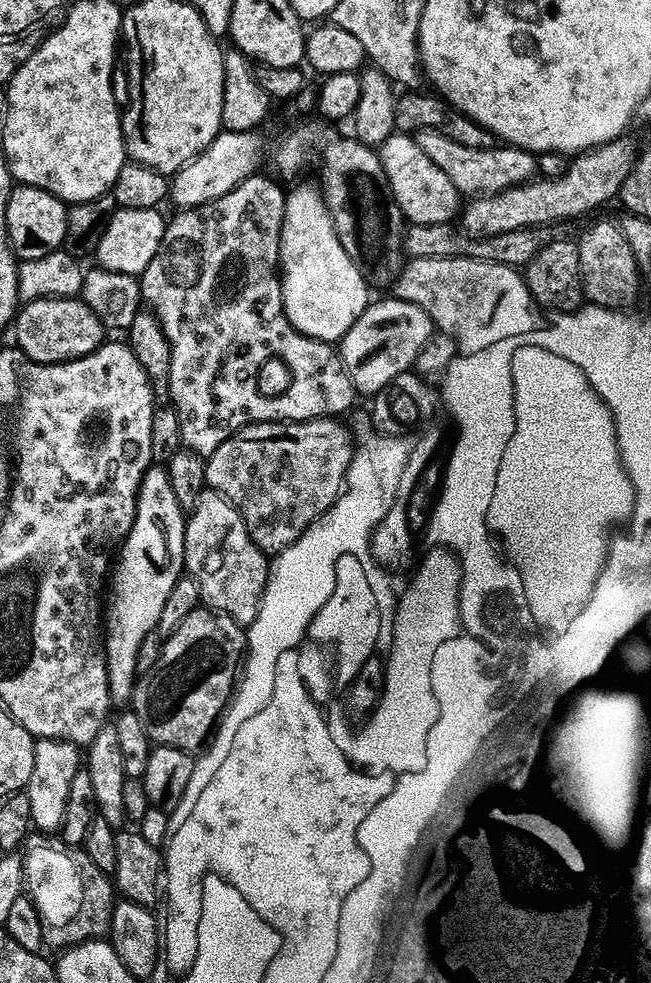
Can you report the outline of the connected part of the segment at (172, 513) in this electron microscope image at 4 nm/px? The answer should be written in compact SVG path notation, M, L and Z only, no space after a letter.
M160 466L150 468L140 488L135 526L121 548L122 560L114 570L114 598L111 597L106 614L107 680L113 705L119 706L131 698L144 644L161 622L180 572L185 571L186 528L187 515L176 498L169 471Z

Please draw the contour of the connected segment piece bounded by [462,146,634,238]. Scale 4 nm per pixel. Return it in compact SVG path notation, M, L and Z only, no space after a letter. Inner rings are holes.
M608 148L599 154L581 159L561 180L548 180L542 184L529 182L521 187L512 187L500 195L489 198L476 198L463 209L464 228L472 238L489 238L510 234L524 229L539 230L545 226L557 226L563 220L576 220L579 216L592 214L592 204L600 209L604 206L604 188L612 188L616 180L625 183L634 168L634 154L628 148ZM629 172L629 176L628 176ZM616 177L616 180L613 180ZM468 208L468 209L467 209Z

